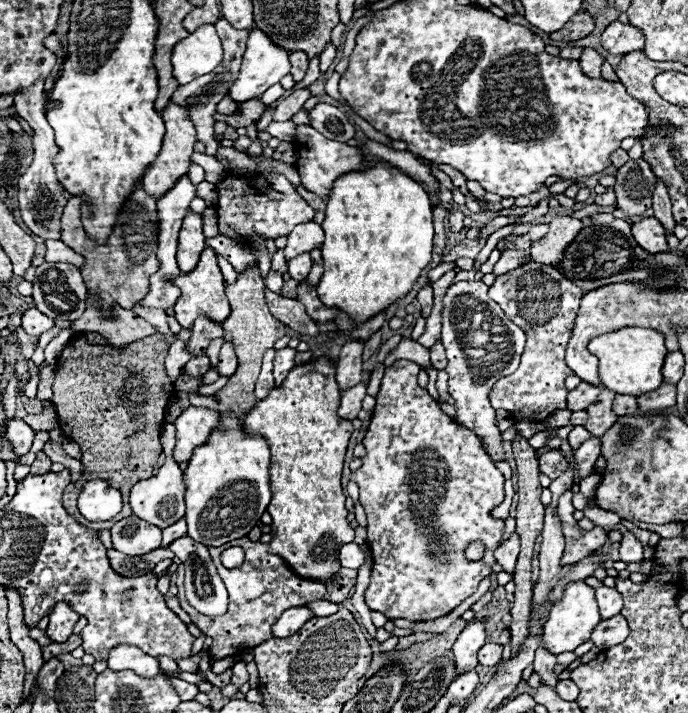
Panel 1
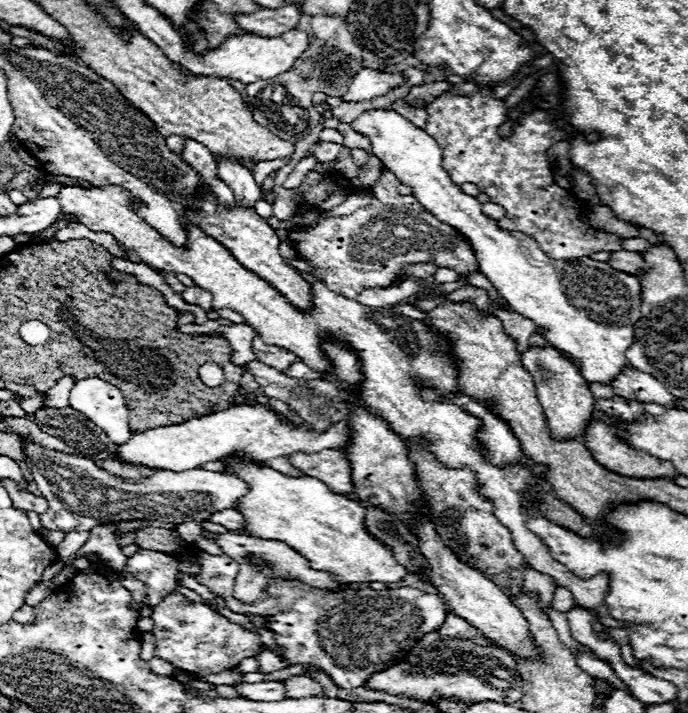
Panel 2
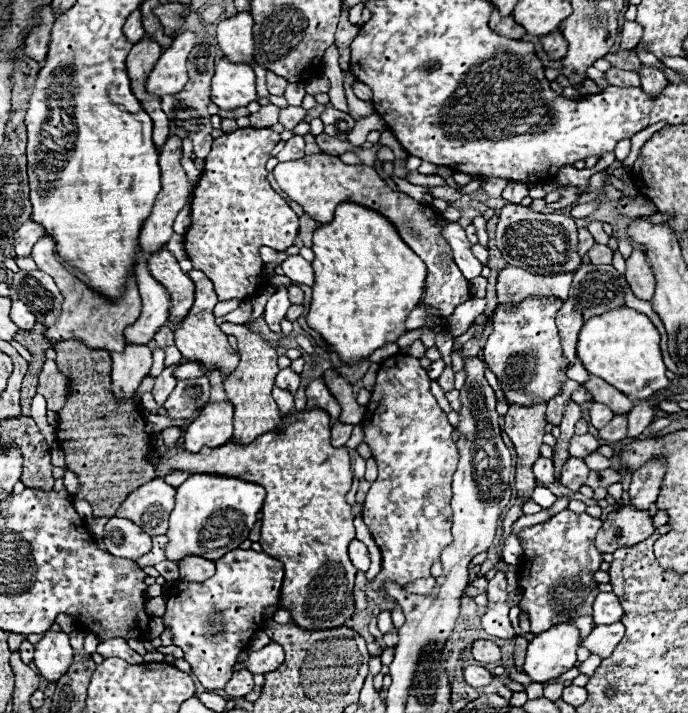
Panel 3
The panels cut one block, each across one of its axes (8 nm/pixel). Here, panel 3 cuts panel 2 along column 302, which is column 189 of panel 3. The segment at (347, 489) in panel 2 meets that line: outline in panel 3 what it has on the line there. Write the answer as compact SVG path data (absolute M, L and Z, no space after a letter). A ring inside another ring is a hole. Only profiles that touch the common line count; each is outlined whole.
M320 410L296 412L284 416L282 432L262 434L248 446L238 446L228 442L220 448L202 448L198 454L178 448L180 428L162 430L164 444L168 450L156 464L156 476L172 474L172 470L184 470L188 474L224 474L228 478L244 478L266 488L266 500L262 508L262 528L260 546L268 556L284 562L284 579L280 590L280 606L292 614L292 622L304 630L332 630L346 626L346 620L354 616L354 574L358 572L348 558L348 542L354 540L354 514L352 506L346 502L346 494L352 484L352 468L346 448L334 448L330 444L330 416Z

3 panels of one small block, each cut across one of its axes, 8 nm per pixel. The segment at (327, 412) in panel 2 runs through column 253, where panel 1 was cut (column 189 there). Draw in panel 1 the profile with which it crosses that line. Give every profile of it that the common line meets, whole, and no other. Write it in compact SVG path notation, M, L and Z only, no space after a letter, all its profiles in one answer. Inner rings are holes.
M196 356L196 358L192 358L186 366L184 366L184 374L188 374L188 376L202 376L202 374L206 374L210 370L210 360L208 360L208 356Z

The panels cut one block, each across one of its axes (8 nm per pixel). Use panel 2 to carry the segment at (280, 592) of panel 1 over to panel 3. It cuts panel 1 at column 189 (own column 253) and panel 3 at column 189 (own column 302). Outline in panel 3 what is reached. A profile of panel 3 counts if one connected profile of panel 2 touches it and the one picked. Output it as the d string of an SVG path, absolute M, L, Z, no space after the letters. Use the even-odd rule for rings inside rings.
M232 550L224 558L216 560L216 574L202 582L202 584L190 584L190 582L174 582L174 586L168 592L166 602L166 614L162 616L166 628L172 632L174 646L184 650L184 660L192 666L192 672L200 680L200 684L206 690L220 690L226 686L226 682L232 678L232 668L236 664L236 658L246 650L248 642L256 632L264 626L264 608L270 604L278 606L280 586L284 578L284 564L276 558L254 552L254 550Z

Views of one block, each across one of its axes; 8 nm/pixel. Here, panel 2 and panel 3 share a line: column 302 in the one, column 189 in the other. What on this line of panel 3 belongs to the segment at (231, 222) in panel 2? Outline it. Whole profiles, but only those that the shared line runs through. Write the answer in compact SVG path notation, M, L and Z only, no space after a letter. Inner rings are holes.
M160 250L148 258L148 270L152 276L170 292L170 320L172 330L184 320L184 314L192 308L194 302L194 282L184 274L176 258L168 250Z

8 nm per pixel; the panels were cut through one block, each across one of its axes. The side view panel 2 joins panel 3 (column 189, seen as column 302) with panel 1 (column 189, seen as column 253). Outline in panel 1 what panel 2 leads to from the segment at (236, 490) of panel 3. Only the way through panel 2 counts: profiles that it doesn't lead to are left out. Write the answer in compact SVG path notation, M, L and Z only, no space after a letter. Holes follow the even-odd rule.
M220 412L220 426L212 430L208 442L204 442L194 450L192 458L188 460L188 468L184 472L188 536L204 546L222 546L230 540L246 536L254 526L258 526L260 516L266 512L266 506L270 504L268 464L270 464L270 450L266 438L262 438L260 434L246 432L242 426L242 418L234 416L232 412Z

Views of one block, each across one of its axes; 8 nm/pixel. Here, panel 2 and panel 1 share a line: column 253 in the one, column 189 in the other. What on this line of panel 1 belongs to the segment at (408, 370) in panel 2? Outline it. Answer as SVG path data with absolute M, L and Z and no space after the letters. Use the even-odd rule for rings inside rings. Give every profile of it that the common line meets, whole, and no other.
M210 246L204 248L204 252L202 252L202 256L200 256L200 262L196 264L196 268L194 268L192 272L180 274L174 282L176 282L176 286L182 290L182 296L176 300L174 310L176 310L176 320L178 320L184 328L190 328L192 322L194 322L200 314L212 318L214 322L224 322L224 318L228 318L228 314L230 314L230 304L228 304L228 298L224 296L224 276L222 276L222 272L220 272L216 252L214 252Z

